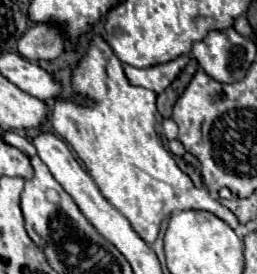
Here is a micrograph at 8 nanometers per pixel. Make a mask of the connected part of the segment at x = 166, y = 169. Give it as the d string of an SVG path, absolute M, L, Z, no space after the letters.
M94 35L90 39L86 55L74 67L72 89L76 95L90 99L92 105L86 105L86 103L76 105L72 101L58 99L54 103L54 109L50 115L52 127L56 129L58 135L62 135L62 139L66 139L66 143L70 143L76 149L80 159L86 163L90 177L102 191L102 195L130 221L134 231L146 243L152 243L156 239L156 231L160 229L162 219L166 219L174 211L182 211L182 209L210 211L216 217L220 217L222 221L226 221L232 229L236 229L240 225L238 217L228 207L224 207L216 197L212 197L212 193L208 189L194 187L192 179L184 171L180 171L174 157L162 147L160 137L156 133L156 93L150 89L134 87L128 83L128 77L124 75L122 61L116 57L112 47L100 35Z

